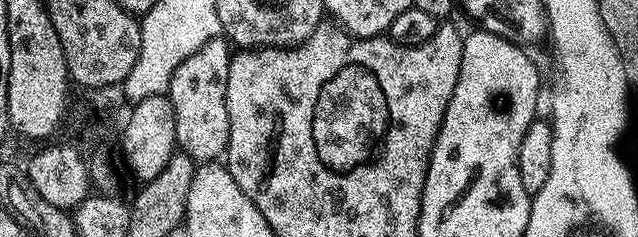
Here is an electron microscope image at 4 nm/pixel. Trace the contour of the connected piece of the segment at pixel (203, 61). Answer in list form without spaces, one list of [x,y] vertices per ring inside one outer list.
[[[226,38],[210,39],[201,45],[201,49],[185,57],[171,78],[169,98],[175,118],[175,141],[178,150],[193,160],[219,161],[227,154],[229,113],[225,105],[225,93],[232,54]]]

